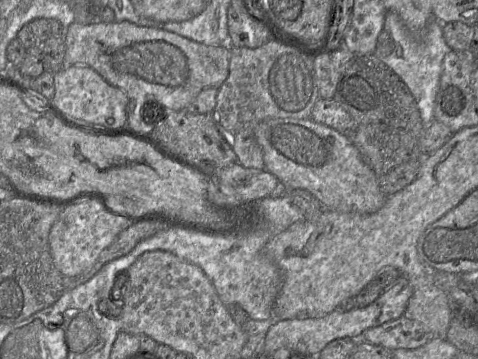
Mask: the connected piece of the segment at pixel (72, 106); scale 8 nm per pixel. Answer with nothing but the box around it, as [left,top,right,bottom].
[52,65,127,128]

